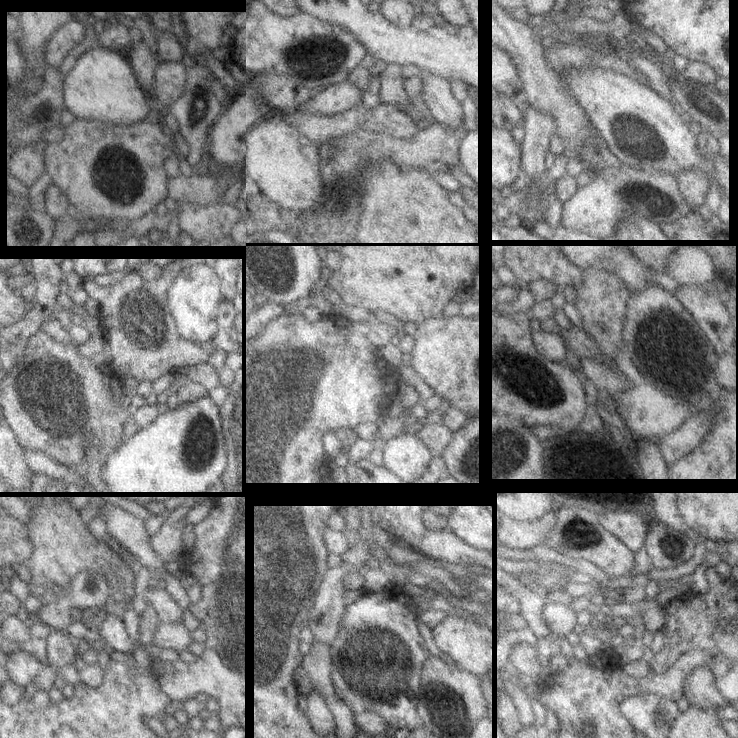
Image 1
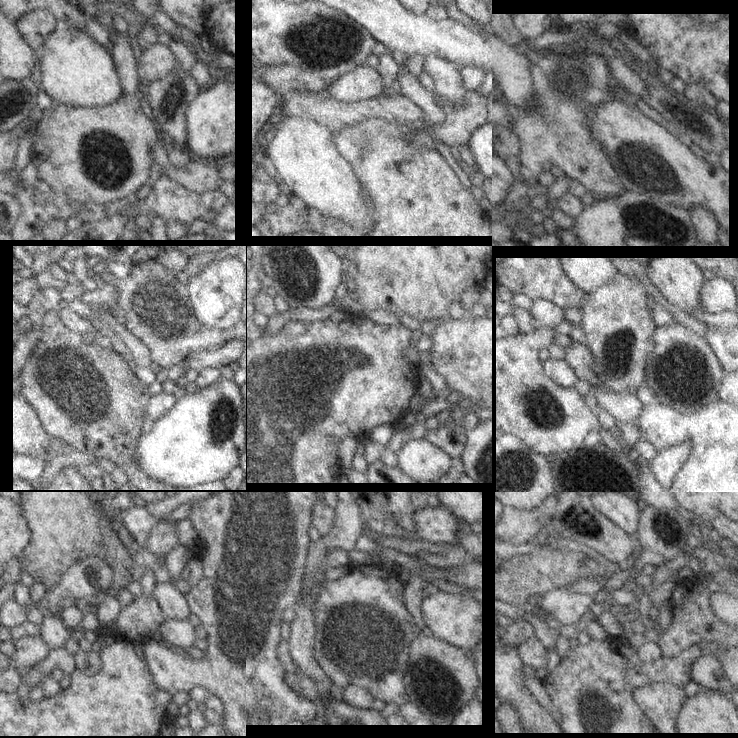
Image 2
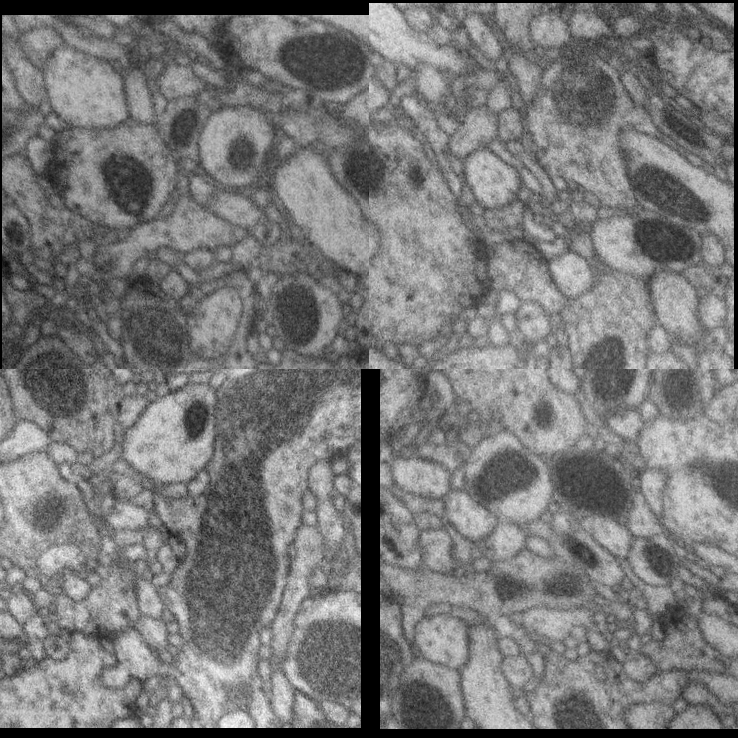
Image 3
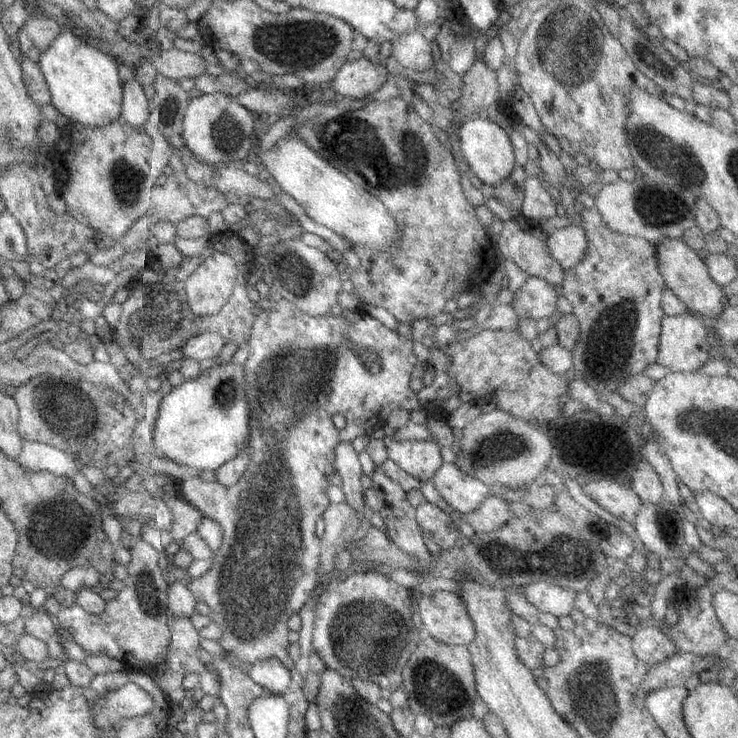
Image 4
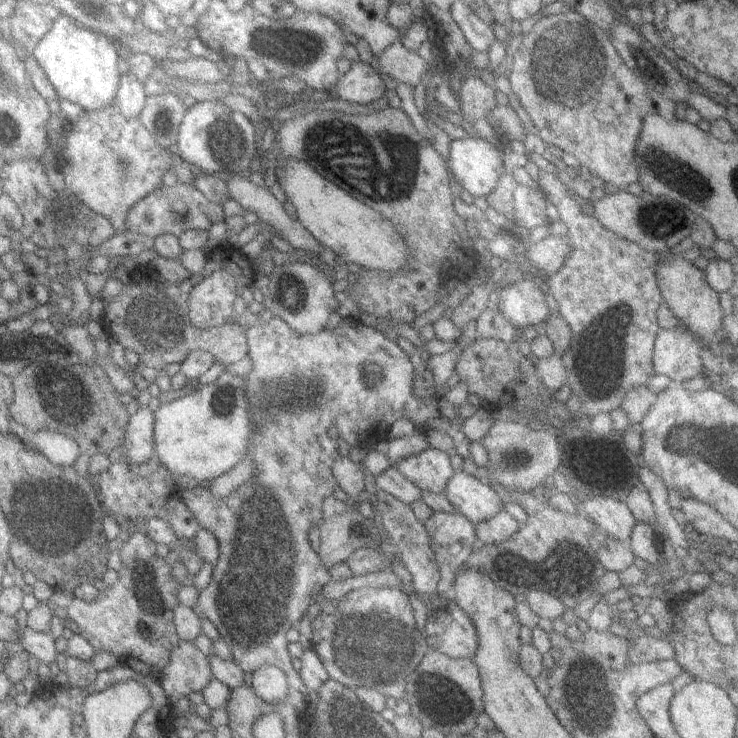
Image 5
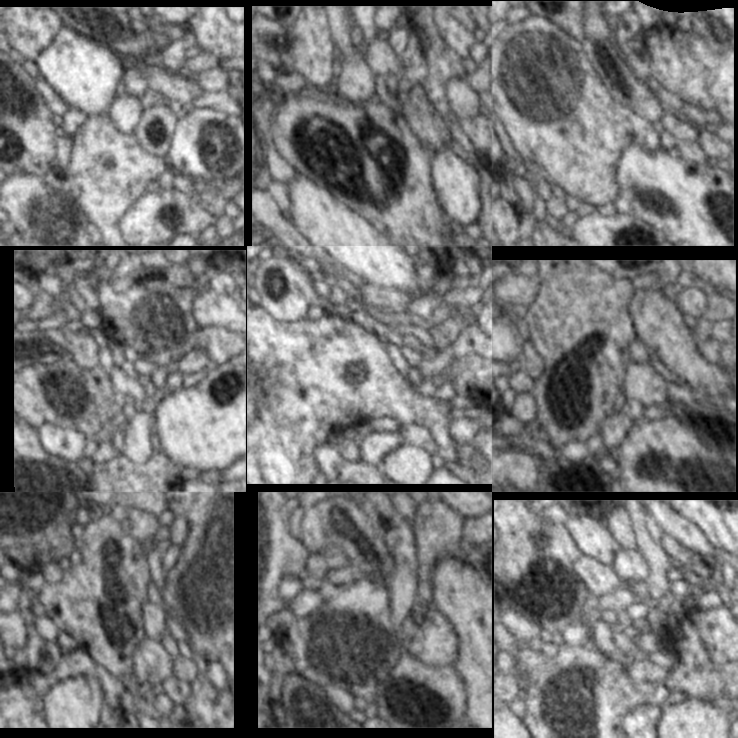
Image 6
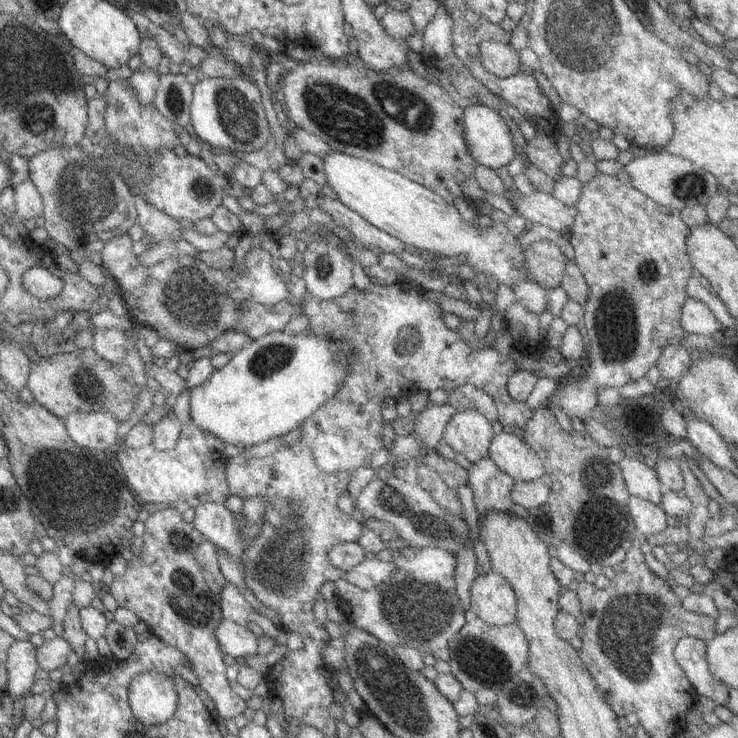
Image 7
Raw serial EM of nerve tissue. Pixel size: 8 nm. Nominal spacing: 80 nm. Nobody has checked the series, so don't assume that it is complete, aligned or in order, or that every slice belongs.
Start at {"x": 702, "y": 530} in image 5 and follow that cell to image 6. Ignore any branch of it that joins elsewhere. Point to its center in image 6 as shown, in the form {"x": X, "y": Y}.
{"x": 675, "y": 525}

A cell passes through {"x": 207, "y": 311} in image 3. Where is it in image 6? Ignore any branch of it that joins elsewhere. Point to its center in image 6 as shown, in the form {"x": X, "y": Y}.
{"x": 322, "y": 373}

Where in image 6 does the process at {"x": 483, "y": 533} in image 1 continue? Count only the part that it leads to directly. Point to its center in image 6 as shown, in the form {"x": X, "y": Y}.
{"x": 466, "y": 497}

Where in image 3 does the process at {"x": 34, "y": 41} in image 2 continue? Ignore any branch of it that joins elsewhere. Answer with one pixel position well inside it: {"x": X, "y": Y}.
{"x": 40, "y": 41}

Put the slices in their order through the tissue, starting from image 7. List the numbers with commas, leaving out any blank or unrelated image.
7, 6, 5, 4, 3, 2, 1

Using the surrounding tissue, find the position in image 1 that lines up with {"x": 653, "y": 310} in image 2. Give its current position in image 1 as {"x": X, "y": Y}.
{"x": 631, "y": 280}

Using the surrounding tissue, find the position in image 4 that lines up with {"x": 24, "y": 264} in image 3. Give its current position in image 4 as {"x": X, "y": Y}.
{"x": 19, "y": 273}

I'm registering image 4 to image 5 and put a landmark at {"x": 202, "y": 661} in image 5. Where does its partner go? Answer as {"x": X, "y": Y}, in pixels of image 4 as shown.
{"x": 200, "y": 645}

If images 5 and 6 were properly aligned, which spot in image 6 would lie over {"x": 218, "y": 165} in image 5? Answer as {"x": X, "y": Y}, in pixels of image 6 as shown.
{"x": 213, "y": 169}

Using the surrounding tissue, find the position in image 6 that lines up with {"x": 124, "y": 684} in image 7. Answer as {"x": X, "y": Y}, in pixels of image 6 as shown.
{"x": 41, "y": 696}

